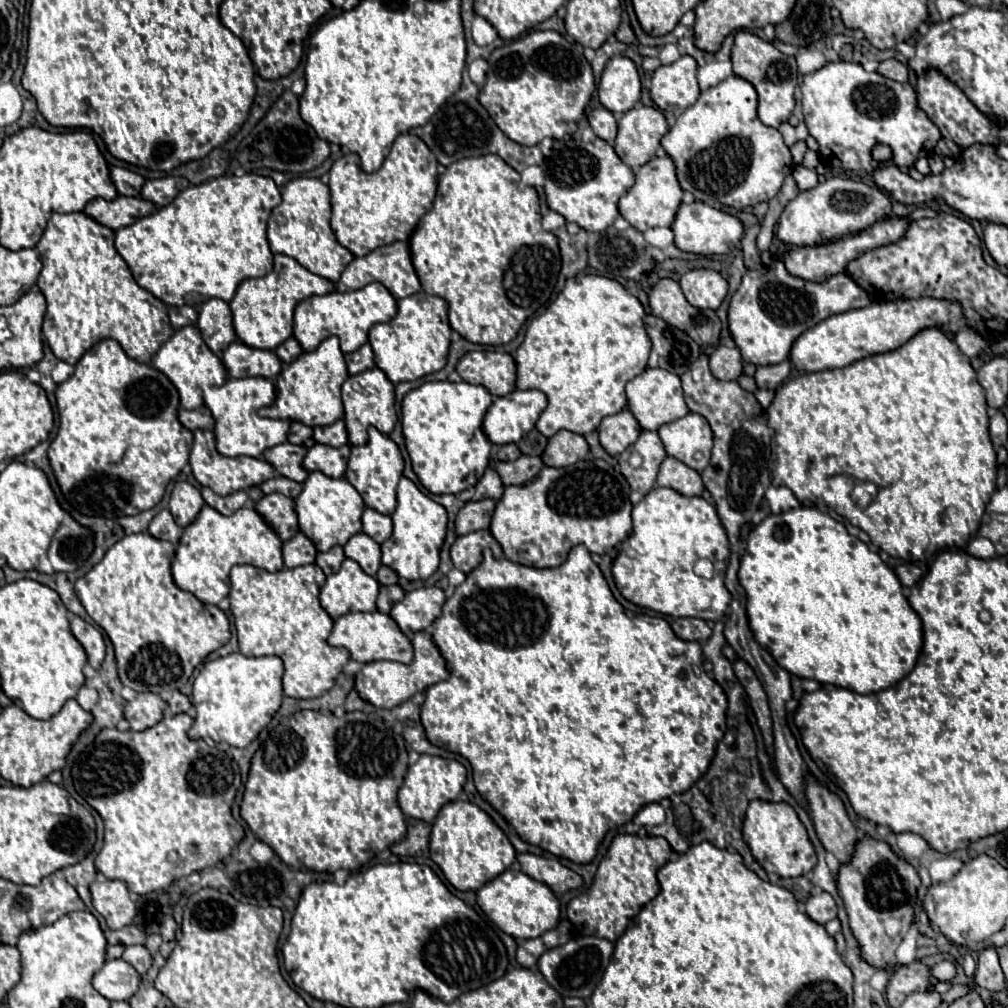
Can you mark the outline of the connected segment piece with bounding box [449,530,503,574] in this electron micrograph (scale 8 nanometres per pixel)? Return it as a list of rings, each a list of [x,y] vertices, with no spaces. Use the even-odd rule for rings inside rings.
[[[477,530],[477,532],[469,532],[465,536],[457,536],[457,540],[453,542],[453,546],[449,550],[453,566],[457,570],[469,574],[481,562],[483,548],[491,548],[495,558],[503,556],[499,542],[489,534],[489,530]]]

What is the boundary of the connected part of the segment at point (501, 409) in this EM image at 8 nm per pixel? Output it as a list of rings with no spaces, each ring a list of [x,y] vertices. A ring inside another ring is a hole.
[[[513,390],[491,402],[483,420],[483,432],[493,444],[519,442],[533,430],[545,406],[545,394],[539,390]]]

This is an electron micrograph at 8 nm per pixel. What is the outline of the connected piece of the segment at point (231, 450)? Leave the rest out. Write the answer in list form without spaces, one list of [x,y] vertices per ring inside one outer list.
[[[229,378],[219,388],[209,388],[203,392],[203,402],[213,414],[215,442],[221,456],[253,456],[261,458],[267,448],[283,444],[287,440],[289,422],[277,422],[269,418],[259,418],[257,410],[273,402],[273,382],[267,378]]]

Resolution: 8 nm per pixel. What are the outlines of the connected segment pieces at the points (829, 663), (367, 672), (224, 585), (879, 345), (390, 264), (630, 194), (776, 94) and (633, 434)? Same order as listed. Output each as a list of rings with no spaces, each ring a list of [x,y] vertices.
[[[805,506],[769,514],[751,528],[737,576],[747,592],[747,618],[753,638],[789,674],[871,694],[897,684],[913,670],[923,632],[921,620],[901,592],[901,582],[867,544],[857,538],[853,546],[853,536],[829,514]]]
[[[417,632],[411,638],[411,644],[415,648],[415,658],[411,664],[399,664],[399,662],[369,662],[361,668],[361,672],[355,678],[355,690],[361,700],[377,706],[377,708],[393,708],[399,706],[401,702],[409,700],[413,694],[423,692],[425,688],[447,680],[449,672],[445,670],[445,662],[437,650],[437,646],[431,640],[429,632]]]
[[[205,504],[197,518],[183,530],[177,544],[171,564],[173,580],[203,604],[219,604],[229,594],[229,570],[235,564],[249,564],[267,572],[281,570],[281,540],[253,508],[241,508],[231,516],[223,516]]]
[[[935,298],[891,300],[891,302],[879,302],[865,308],[833,314],[825,318],[823,322],[819,322],[817,326],[805,330],[793,342],[791,352],[789,352],[789,362],[797,370],[807,370],[807,372],[843,368],[861,358],[895,350],[903,346],[911,336],[915,336],[919,330],[933,328],[937,324],[955,332],[955,342],[965,356],[979,356],[981,350],[991,344],[989,340],[981,338],[975,330],[969,330],[965,326],[965,318],[957,302],[945,302],[945,300],[935,300]]]
[[[393,242],[389,246],[381,246],[381,248],[373,250],[373,252],[369,252],[367,256],[353,258],[353,262],[343,270],[343,274],[341,274],[341,278],[339,278],[339,282],[337,282],[335,288],[339,292],[349,292],[349,290],[357,290],[357,288],[367,286],[369,282],[383,284],[393,294],[395,300],[407,298],[407,296],[413,296],[413,294],[421,292],[415,268],[411,264],[409,242]]]
[[[669,156],[653,158],[635,172],[635,184],[619,198],[619,214],[639,232],[655,226],[671,226],[681,204],[683,190],[675,176],[675,166]]]
[[[741,30],[735,34],[735,44],[731,50],[731,64],[733,64],[735,76],[739,76],[755,86],[755,90],[759,94],[759,120],[765,126],[773,126],[773,128],[787,122],[787,118],[791,116],[791,110],[795,106],[793,88],[795,88],[795,84],[799,84],[797,64],[795,64],[793,56],[785,56],[771,42],[765,42],[765,40],[757,38],[755,34]]]
[[[625,408],[609,418],[603,418],[597,432],[599,432],[599,442],[603,450],[609,456],[619,456],[637,440],[641,428],[635,416]]]

